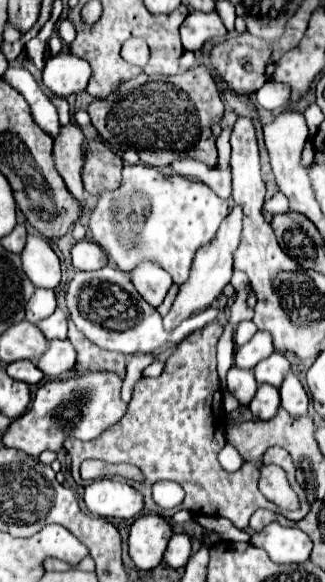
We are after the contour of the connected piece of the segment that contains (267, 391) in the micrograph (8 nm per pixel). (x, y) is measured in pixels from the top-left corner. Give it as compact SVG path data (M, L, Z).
M258 385L258 391L254 395L254 399L250 401L250 411L254 417L258 419L268 419L274 417L280 409L280 397L278 397L278 389L272 385Z

